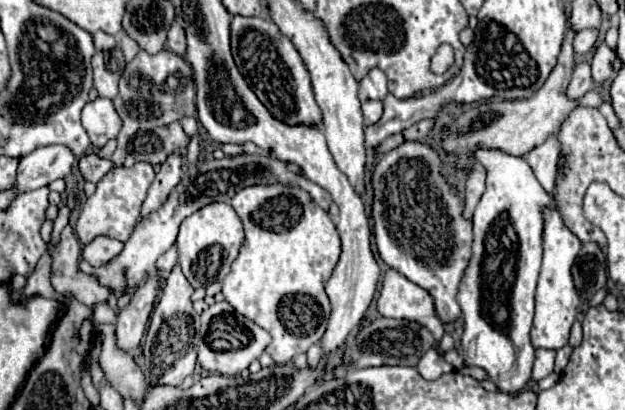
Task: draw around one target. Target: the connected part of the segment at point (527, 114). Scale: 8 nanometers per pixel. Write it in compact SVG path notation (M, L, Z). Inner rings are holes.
M567 31L555 69L551 71L551 75L547 77L543 87L537 93L533 93L529 99L481 103L477 107L467 109L453 123L443 127L443 131L439 133L439 145L445 149L445 153L449 153L449 155L453 155L457 159L455 165L461 171L467 171L467 169L473 167L473 163L475 163L473 155L475 155L477 149L499 149L499 151L503 151L507 155L523 157L533 147L541 145L549 135L557 133L559 125L567 119L567 115L571 113L573 107L577 107L577 105L601 107L603 99L601 99L599 93L587 93L579 101L571 101L565 95L567 93L567 81L571 79L571 73L573 73L573 67L575 67L573 45L571 45L573 37L575 37L575 33Z

